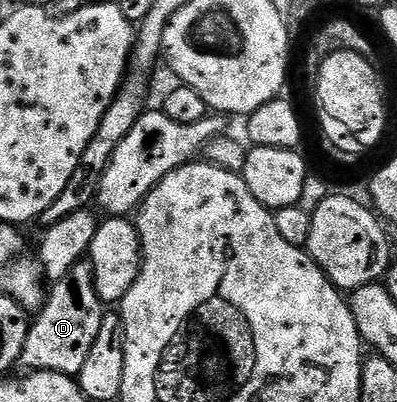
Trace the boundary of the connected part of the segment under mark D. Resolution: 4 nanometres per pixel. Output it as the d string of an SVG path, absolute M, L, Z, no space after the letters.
M80 261L49 287L45 302L33 315L21 365L30 372L47 370L77 376L80 368L84 368L84 360L88 360L88 351L100 332L103 313L104 304L94 287L90 267L85 261Z

